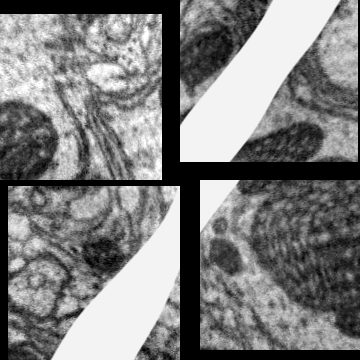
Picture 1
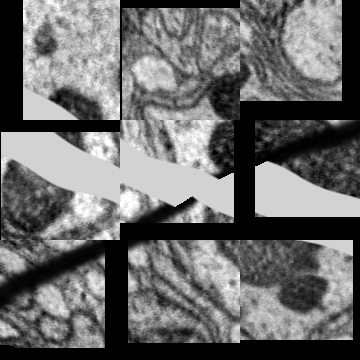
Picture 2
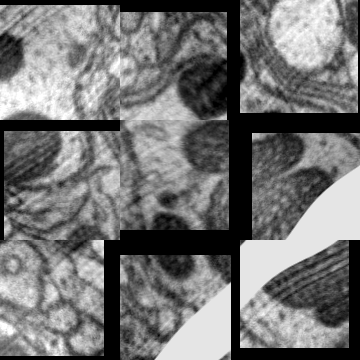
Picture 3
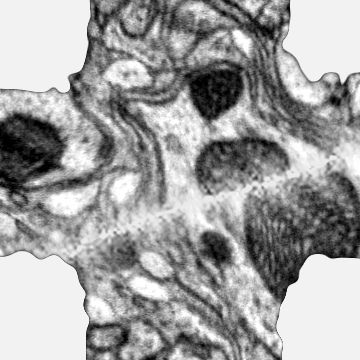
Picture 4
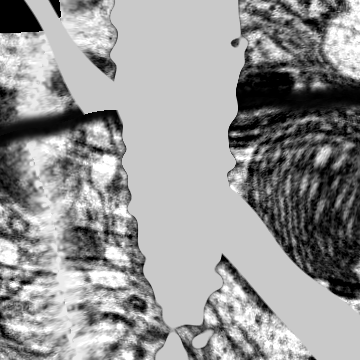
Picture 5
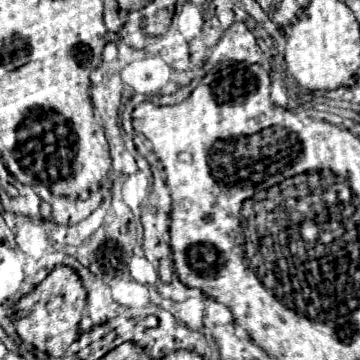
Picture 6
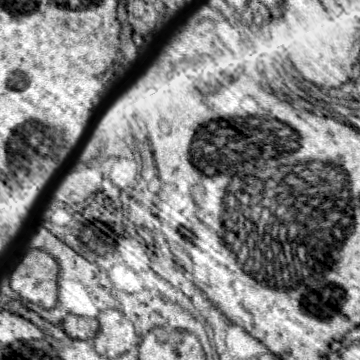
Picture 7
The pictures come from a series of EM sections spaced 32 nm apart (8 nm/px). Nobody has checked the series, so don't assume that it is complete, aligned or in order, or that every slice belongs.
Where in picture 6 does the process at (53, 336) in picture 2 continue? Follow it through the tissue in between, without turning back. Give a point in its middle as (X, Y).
(95, 343)

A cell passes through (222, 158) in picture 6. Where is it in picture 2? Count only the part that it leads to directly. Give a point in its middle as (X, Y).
(289, 251)

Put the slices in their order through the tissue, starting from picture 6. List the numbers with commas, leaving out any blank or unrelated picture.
6, 5, 3, 1, 4, 7, 2

